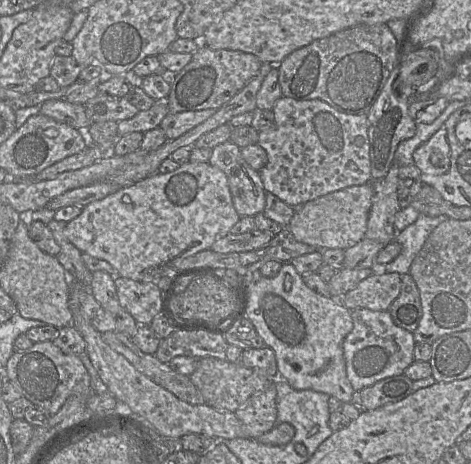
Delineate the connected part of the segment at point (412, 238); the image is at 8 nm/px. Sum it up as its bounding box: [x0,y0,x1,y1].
[373,213,449,273]

